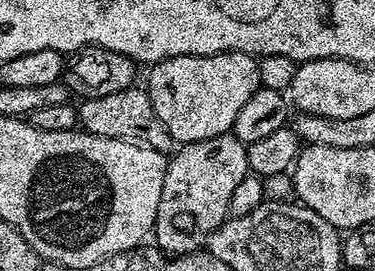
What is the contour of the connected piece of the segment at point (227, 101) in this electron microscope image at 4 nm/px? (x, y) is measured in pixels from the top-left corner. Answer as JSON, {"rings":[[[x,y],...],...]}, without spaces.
{"rings":[[[233,50],[228,54],[203,54],[202,56],[174,56],[167,58],[161,62],[155,63],[151,67],[152,70],[148,74],[148,83],[146,89],[150,96],[150,104],[152,111],[158,116],[158,120],[162,120],[162,124],[170,132],[173,143],[183,144],[185,142],[197,142],[198,140],[210,140],[214,136],[222,136],[231,131],[234,120],[238,120],[238,112],[242,112],[242,104],[246,104],[246,100],[250,100],[250,96],[254,96],[254,92],[261,89],[260,77],[258,76],[258,62],[251,54],[243,54],[242,52],[234,52]]]}

